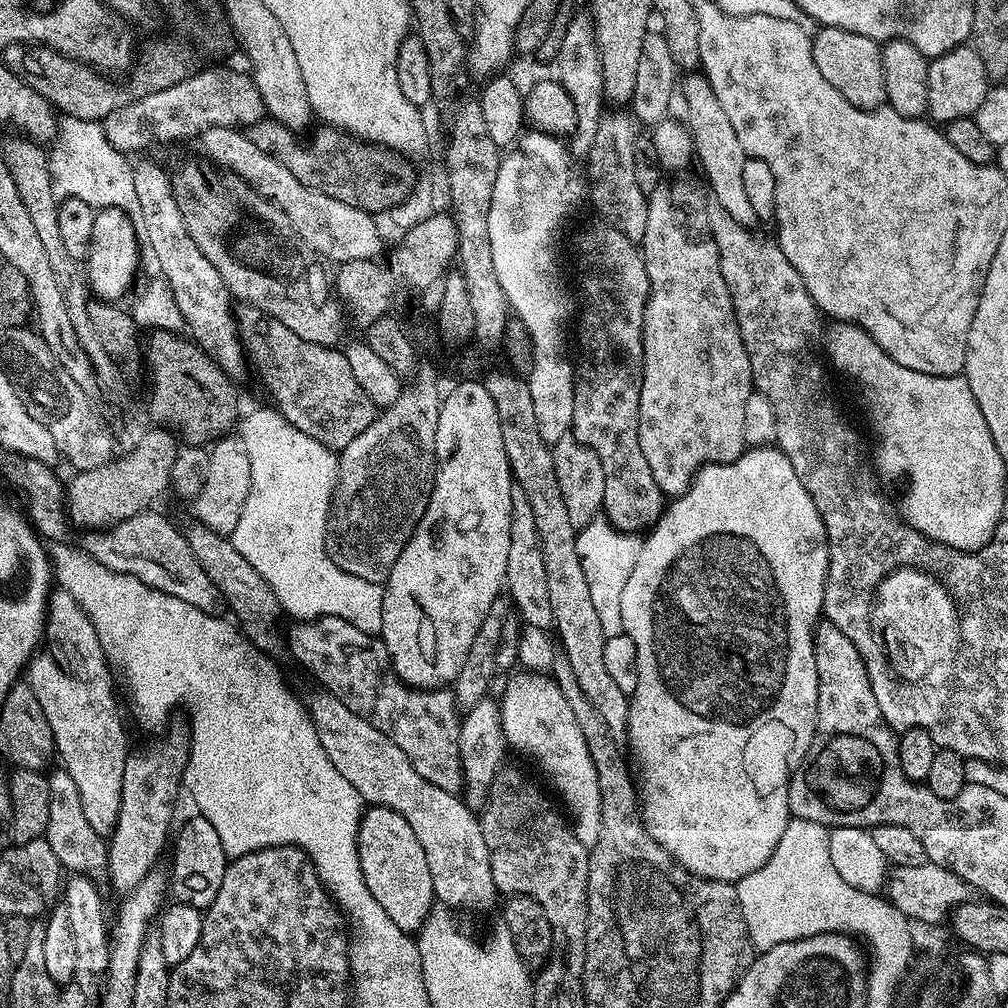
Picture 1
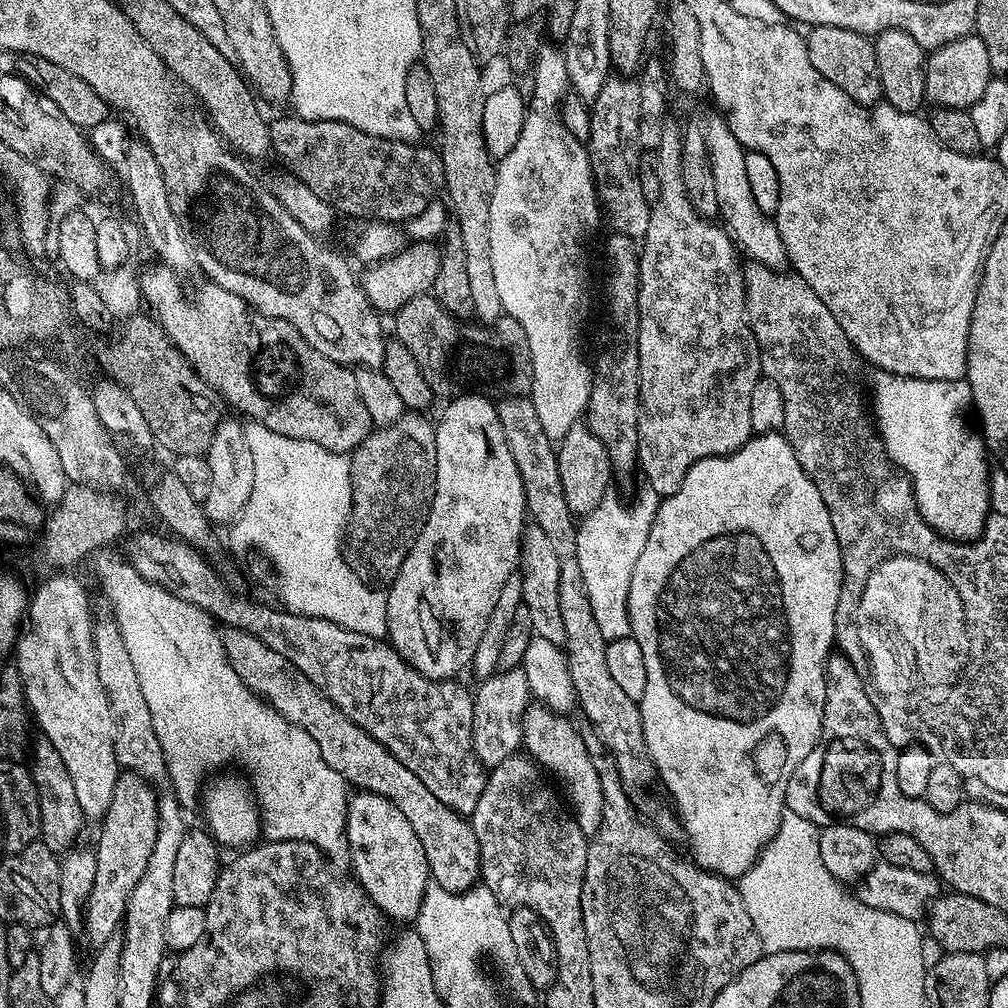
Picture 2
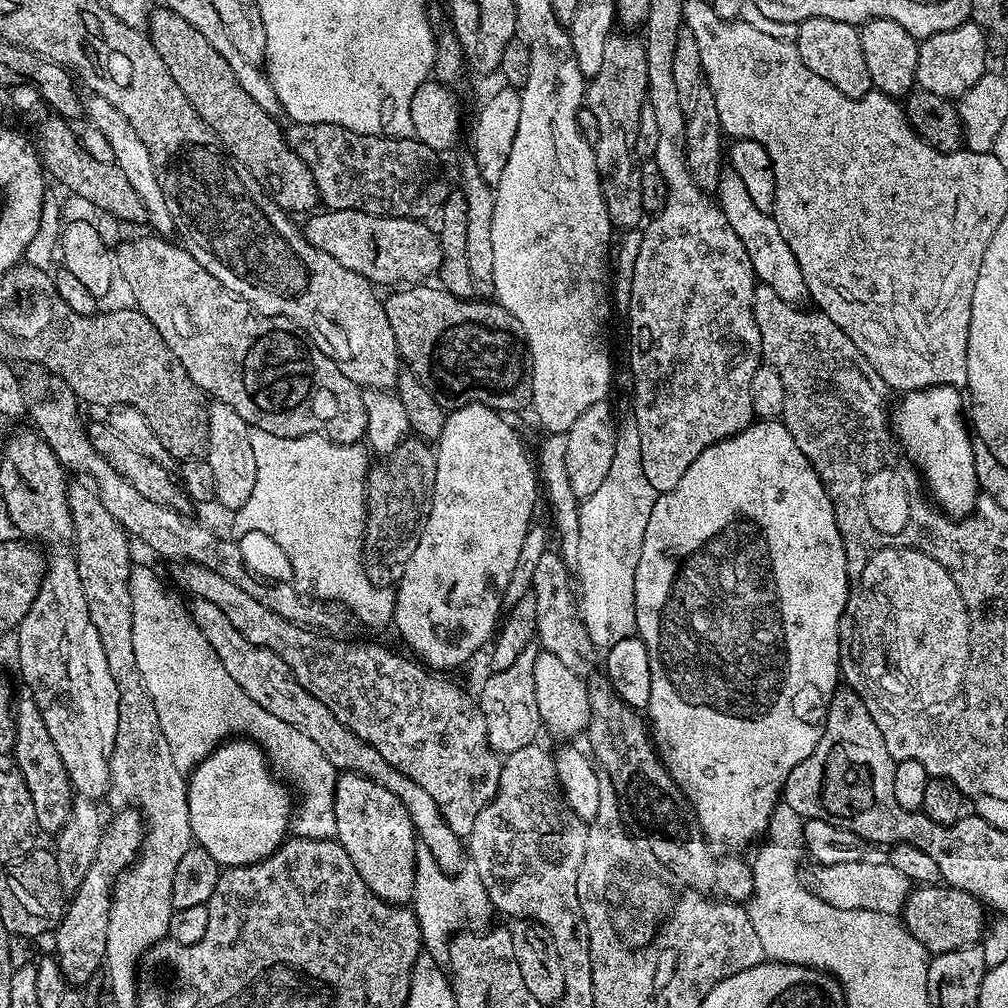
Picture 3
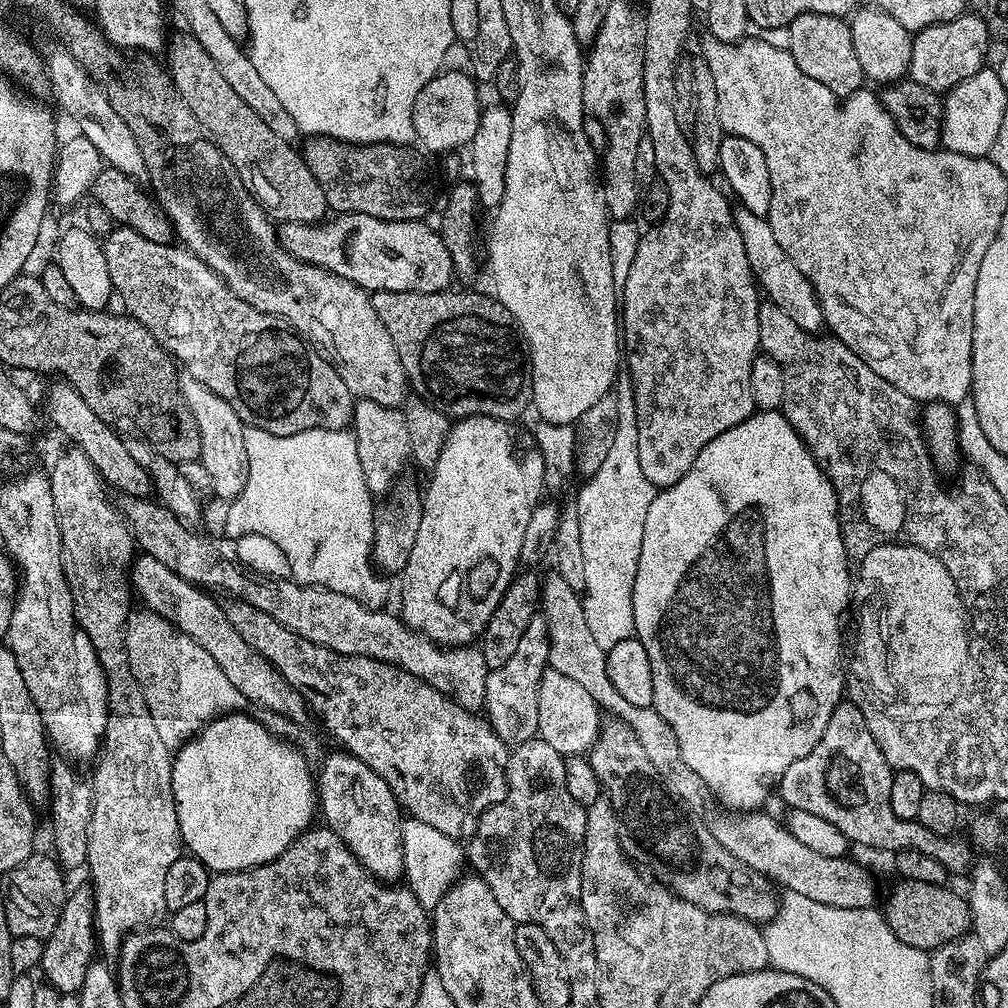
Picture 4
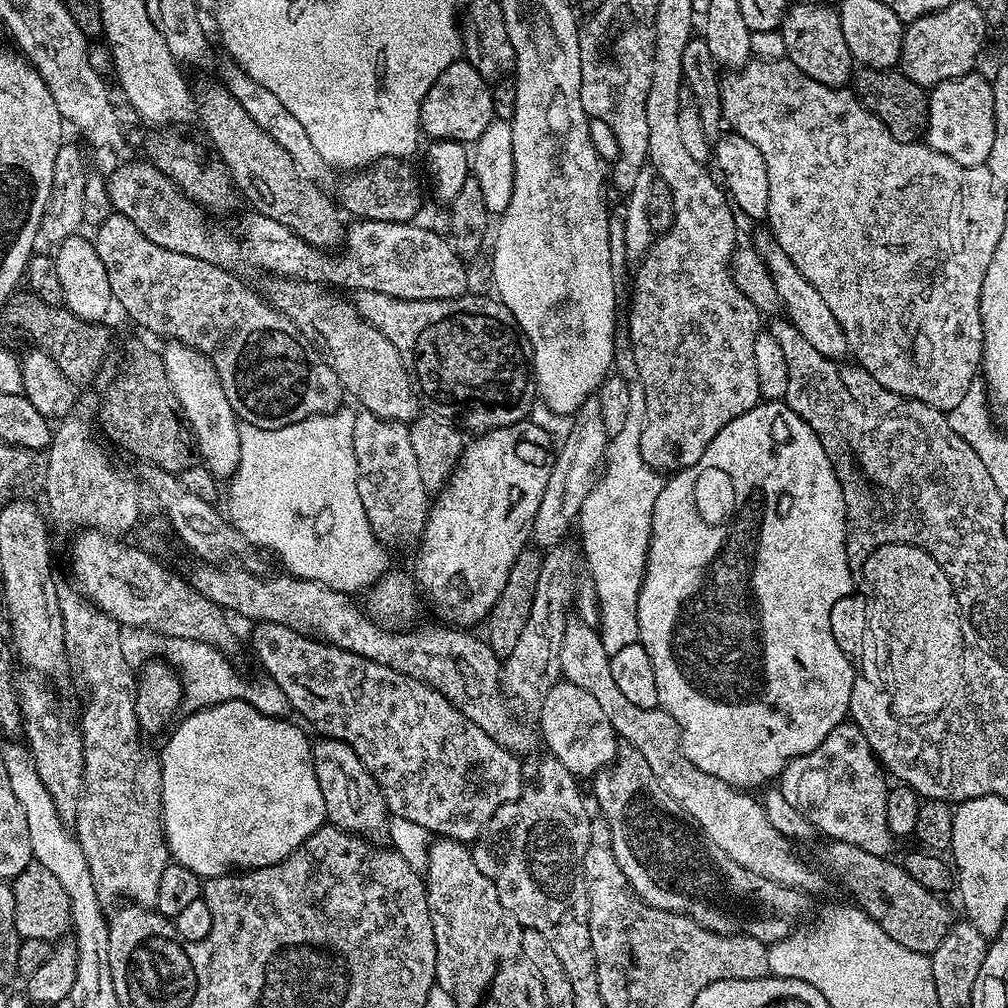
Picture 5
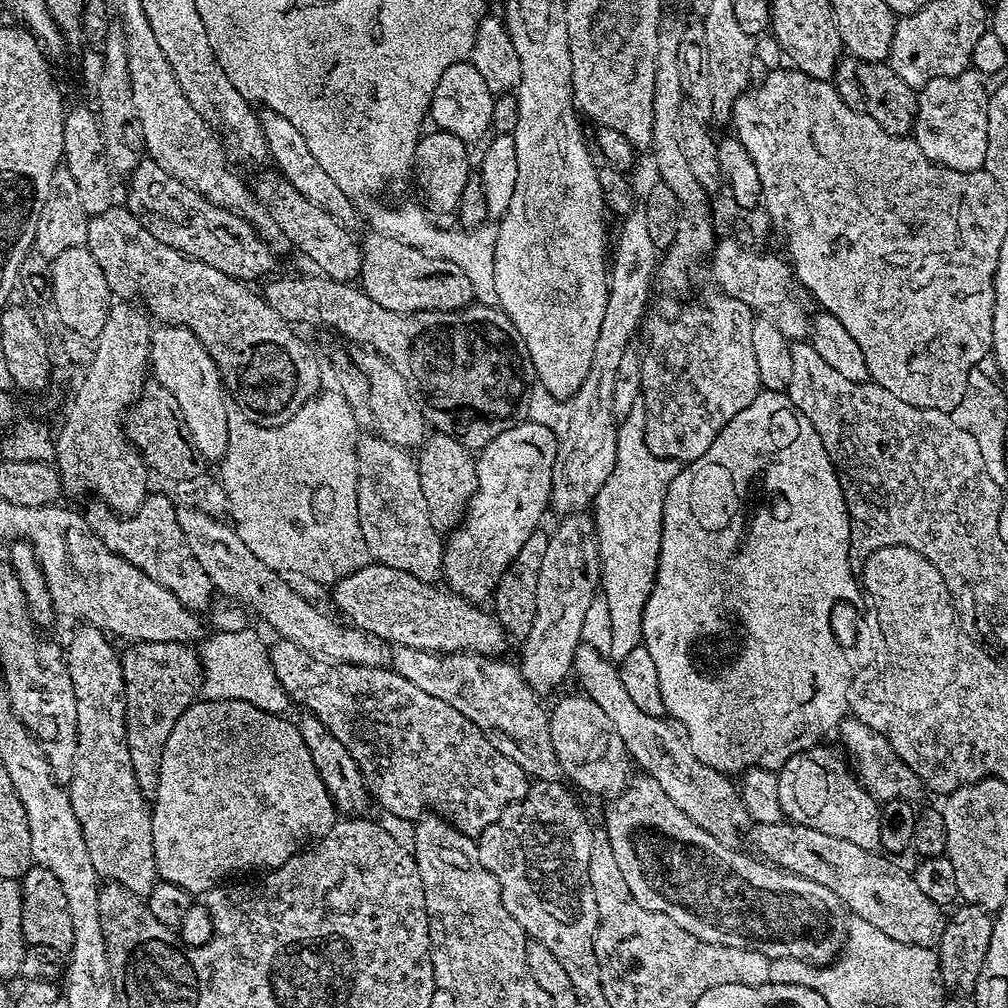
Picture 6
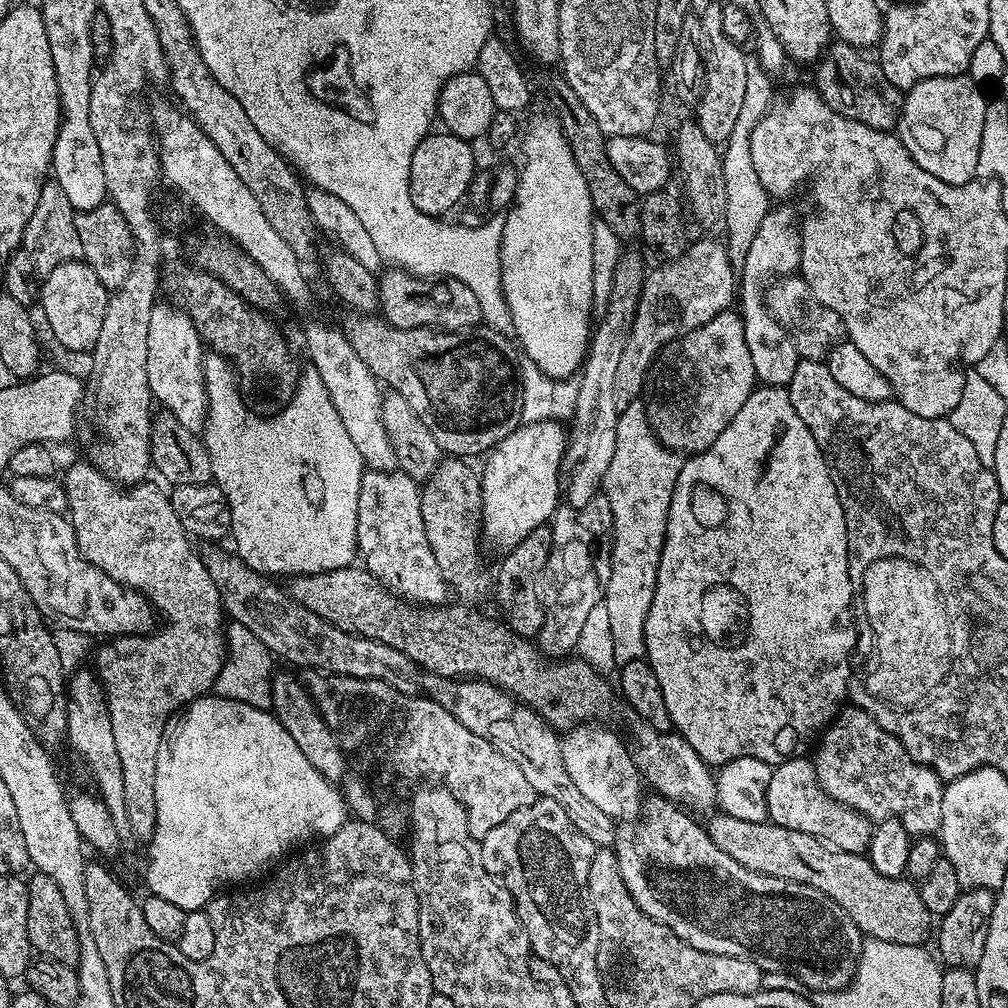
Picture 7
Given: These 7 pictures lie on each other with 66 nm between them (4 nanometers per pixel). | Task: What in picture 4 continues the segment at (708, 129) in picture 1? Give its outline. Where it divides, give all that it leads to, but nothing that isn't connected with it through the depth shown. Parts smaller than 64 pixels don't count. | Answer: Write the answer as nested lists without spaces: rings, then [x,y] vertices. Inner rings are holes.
[[[741,207],[735,209],[734,215],[738,234],[742,234],[742,246],[746,246],[746,258],[750,262],[753,276],[756,277],[759,291],[771,303],[776,304],[778,310],[783,310],[793,322],[798,322],[802,330],[819,333],[825,327],[825,322],[814,286],[810,286],[806,274],[802,274],[802,270],[794,266],[794,258],[790,258],[790,254],[782,250],[778,238],[774,238],[774,230],[770,230],[767,216],[755,216],[750,214],[750,210]]]

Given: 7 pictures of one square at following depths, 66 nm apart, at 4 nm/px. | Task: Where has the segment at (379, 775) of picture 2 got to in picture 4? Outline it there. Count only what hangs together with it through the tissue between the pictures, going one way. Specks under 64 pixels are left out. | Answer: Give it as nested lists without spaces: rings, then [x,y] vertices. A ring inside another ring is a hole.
[[[143,554],[135,557],[130,568],[130,584],[136,587],[140,600],[145,609],[164,616],[172,623],[176,631],[194,638],[206,654],[212,652],[213,657],[223,665],[224,672],[230,678],[230,686],[238,690],[248,699],[249,705],[265,708],[277,712],[295,724],[303,725],[304,715],[309,715],[310,709],[304,703],[302,694],[282,678],[282,674],[258,650],[254,650],[246,642],[242,642],[242,634],[230,626],[230,618],[226,618],[224,604],[216,601],[215,595],[209,594],[205,589],[184,580],[177,572],[170,570],[170,566],[162,566],[158,558]]]

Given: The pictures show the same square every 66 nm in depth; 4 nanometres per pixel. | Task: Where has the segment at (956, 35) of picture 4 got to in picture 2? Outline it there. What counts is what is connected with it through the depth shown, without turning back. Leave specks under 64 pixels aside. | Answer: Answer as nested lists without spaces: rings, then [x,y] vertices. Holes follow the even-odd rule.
[[[974,34],[963,36],[954,42],[946,42],[946,46],[933,48],[927,53],[924,61],[924,91],[927,103],[936,108],[962,108],[971,110],[974,102],[982,98],[986,86],[993,79],[990,70],[990,57],[986,54],[986,45],[982,38]]]

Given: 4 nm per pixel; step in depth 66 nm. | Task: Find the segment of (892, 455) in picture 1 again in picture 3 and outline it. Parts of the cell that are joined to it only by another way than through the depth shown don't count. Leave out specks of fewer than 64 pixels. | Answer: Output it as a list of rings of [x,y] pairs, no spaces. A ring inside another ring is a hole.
[[[950,386],[919,388],[917,392],[903,393],[899,399],[900,405],[897,406],[896,412],[894,408],[891,413],[890,423],[904,455],[916,465],[931,499],[940,511],[953,518],[969,516],[975,509],[980,484],[974,474],[973,437],[966,427],[966,400],[961,389]]]

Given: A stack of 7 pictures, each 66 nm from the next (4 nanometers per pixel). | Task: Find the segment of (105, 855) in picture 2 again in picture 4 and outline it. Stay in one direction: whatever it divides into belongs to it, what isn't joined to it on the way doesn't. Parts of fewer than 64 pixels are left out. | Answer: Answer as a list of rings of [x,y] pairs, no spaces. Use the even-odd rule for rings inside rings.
[[[84,886],[77,892],[69,891],[64,901],[64,909],[58,918],[58,926],[44,940],[40,959],[39,975],[44,975],[43,983],[60,994],[79,993],[82,982],[86,980],[86,970],[94,963],[98,952],[98,933],[96,931],[96,897],[91,887]]]

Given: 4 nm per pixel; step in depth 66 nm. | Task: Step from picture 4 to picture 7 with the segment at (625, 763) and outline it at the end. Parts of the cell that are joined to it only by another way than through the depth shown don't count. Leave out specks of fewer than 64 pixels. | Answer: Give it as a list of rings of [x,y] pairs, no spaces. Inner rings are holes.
[[[659,794],[651,795],[643,797],[637,819],[616,824],[614,845],[622,882],[626,882],[626,890],[630,890],[644,913],[662,922],[694,950],[746,958],[765,974],[787,973],[788,968],[793,968],[797,978],[813,993],[838,992],[848,986],[856,972],[862,933],[842,915],[835,902],[816,888],[748,870],[734,862],[730,854],[722,854],[714,846],[707,829],[691,820],[681,805]]]

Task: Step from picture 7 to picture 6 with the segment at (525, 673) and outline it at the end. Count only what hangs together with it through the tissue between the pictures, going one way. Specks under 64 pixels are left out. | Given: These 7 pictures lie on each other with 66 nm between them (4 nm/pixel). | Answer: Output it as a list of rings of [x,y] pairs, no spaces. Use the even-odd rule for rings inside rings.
[[[369,562],[346,578],[331,585],[332,604],[345,616],[347,623],[359,632],[368,633],[369,637],[397,648],[413,648],[437,654],[455,654],[470,652],[478,656],[500,658],[510,645],[509,637],[504,635],[504,628],[496,621],[491,611],[483,612],[483,607],[469,600],[463,600],[451,590],[443,587],[432,588],[431,583],[414,578],[404,570],[390,568],[385,564]]]

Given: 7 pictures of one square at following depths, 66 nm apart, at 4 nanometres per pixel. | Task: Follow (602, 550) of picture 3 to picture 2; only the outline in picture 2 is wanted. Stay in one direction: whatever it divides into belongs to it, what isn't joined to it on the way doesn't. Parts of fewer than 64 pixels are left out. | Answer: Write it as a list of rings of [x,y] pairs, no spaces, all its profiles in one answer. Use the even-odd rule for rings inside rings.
[[[644,486],[636,496],[633,504],[623,504],[615,494],[609,494],[594,506],[594,510],[583,513],[576,530],[576,557],[578,570],[582,570],[582,582],[586,586],[586,598],[590,598],[590,610],[594,610],[594,618],[598,620],[598,630],[607,642],[629,635],[628,627],[628,595],[630,594],[630,578],[634,574],[634,566],[638,566],[638,554],[642,554],[642,546],[646,546],[646,538],[650,538],[650,526],[656,517],[658,497],[653,488]]]

